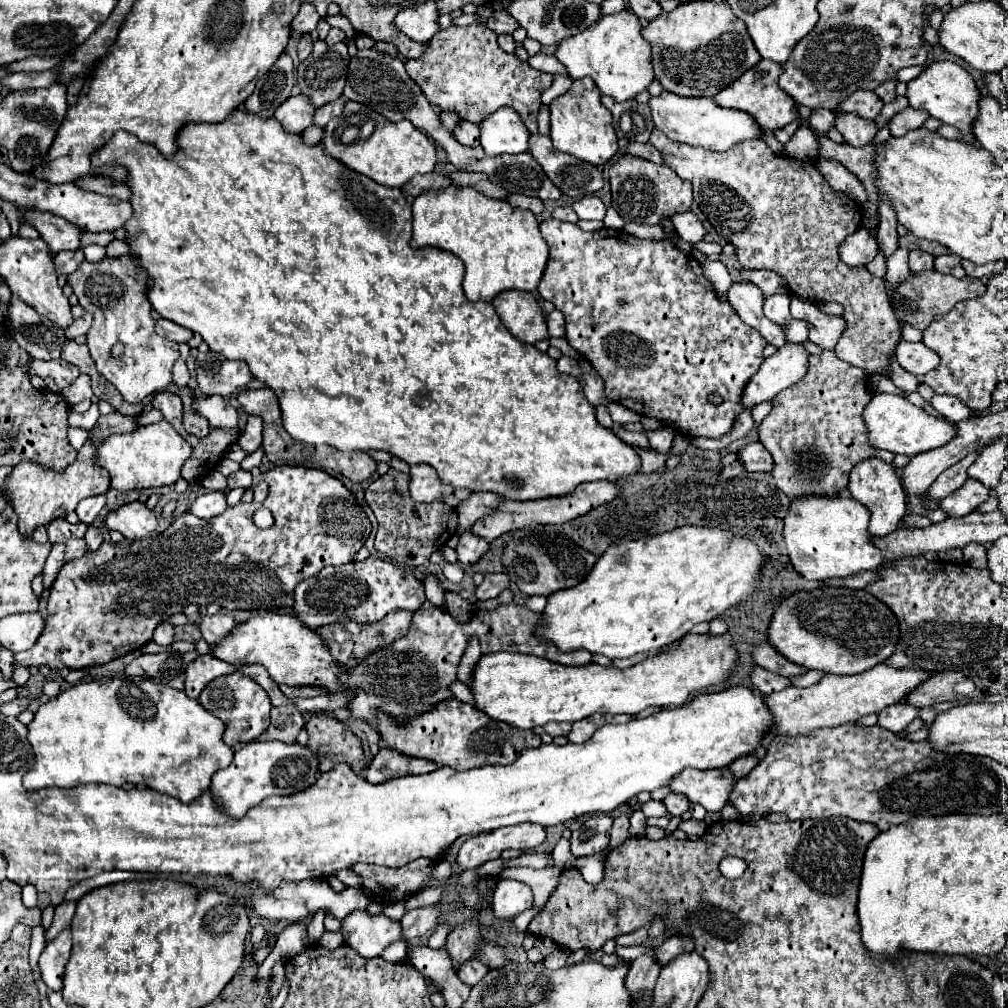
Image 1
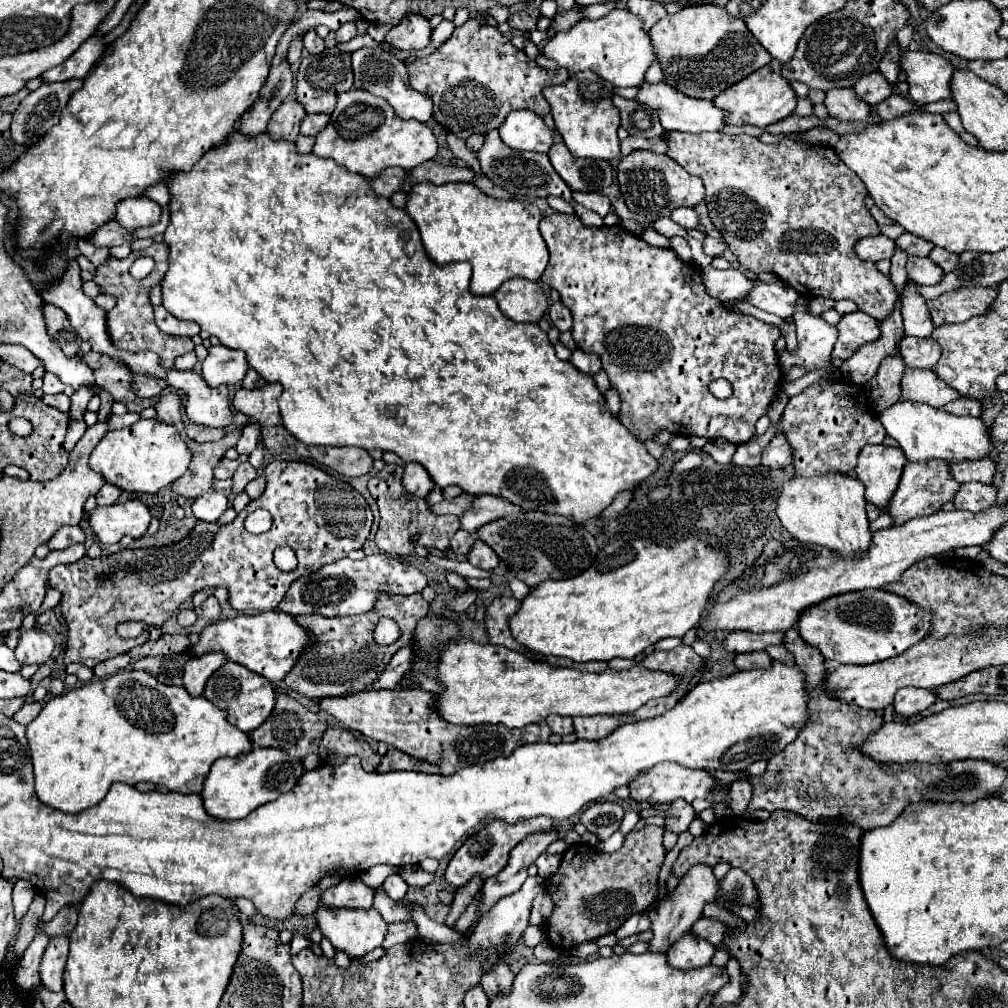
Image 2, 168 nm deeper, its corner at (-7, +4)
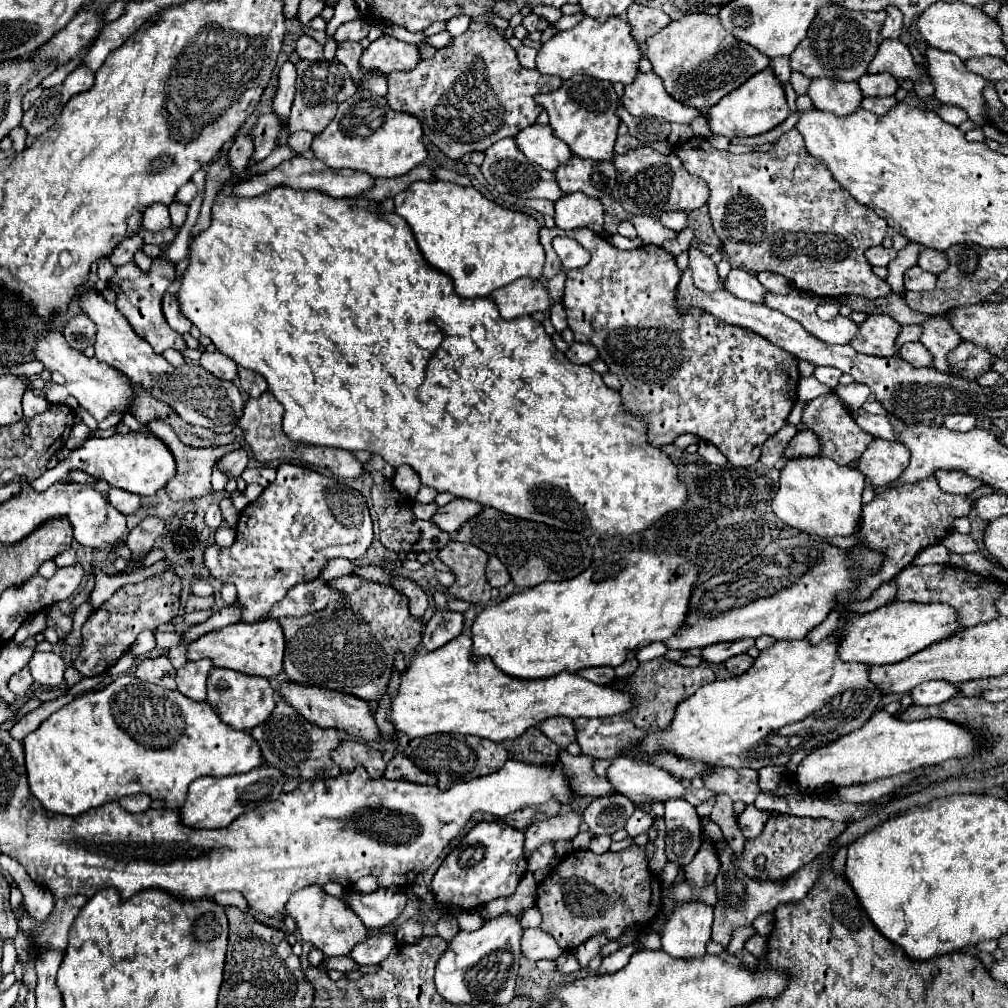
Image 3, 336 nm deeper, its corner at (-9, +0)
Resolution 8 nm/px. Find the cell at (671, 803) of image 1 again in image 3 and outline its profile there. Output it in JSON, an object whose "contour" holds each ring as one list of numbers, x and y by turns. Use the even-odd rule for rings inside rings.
{"contour":[[669,799,665,803,665,851,667,859,689,865,701,847,701,823,695,807,685,799]]}

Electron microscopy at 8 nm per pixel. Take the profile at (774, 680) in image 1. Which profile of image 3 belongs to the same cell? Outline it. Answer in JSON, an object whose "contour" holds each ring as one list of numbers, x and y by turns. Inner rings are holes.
{"contour":[[745,653,745,655,735,655,735,657,731,657,729,661,725,661,725,665,727,665,727,669,729,669,733,675,741,675,743,671,751,669,753,661,755,661,755,659]]}

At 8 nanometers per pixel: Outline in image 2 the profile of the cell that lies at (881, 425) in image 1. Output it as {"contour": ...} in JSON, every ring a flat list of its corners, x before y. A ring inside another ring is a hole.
{"contour":[[897,401,893,407,881,411,881,423,889,437,897,439,909,461,977,461,991,457,993,443,989,429,981,419,975,417,953,417,943,409,933,409,929,405,917,405,909,401]]}

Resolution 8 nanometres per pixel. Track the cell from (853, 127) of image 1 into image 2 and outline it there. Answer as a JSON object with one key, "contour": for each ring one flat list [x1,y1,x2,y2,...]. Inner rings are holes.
{"contour":[[849,87,825,91,825,107,841,121,865,121,869,115,869,105]]}

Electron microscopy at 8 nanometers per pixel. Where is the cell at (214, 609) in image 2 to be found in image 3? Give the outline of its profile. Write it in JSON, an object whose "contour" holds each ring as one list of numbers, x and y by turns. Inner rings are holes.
{"contour":[[189,595,187,603,185,603,185,613,197,611,197,609,211,609,211,607,213,607,213,601,215,601,215,597,213,597,213,595,209,595,209,597,197,597,197,595]]}

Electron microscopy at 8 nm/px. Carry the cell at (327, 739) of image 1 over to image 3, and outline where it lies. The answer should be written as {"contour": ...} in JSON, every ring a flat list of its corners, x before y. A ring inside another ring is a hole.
{"contour":[[341,741,337,749,333,749,331,757,341,767,343,773,353,771,359,763,365,765,371,779,383,777,383,771,385,771,385,761,383,761,381,751,361,741]]}

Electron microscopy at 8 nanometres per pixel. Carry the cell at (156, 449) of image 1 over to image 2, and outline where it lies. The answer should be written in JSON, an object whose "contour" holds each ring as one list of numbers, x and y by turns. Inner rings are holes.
{"contour":[[139,419,131,427,109,431,91,451,89,467,105,477,107,483,133,493,157,493,179,479,189,465,189,447,173,425,155,419]]}

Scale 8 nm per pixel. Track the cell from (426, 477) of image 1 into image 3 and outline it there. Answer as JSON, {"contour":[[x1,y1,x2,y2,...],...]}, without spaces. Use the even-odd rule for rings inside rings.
{"contour":[[399,467,395,477,393,477,393,485,405,497,415,499,415,495,419,493,419,487,421,487,421,479,419,479,419,475,411,467]]}

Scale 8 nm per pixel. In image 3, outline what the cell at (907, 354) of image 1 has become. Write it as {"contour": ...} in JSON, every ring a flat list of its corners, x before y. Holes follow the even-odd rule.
{"contour":[[919,341,917,343,905,343,901,347,901,359,911,363,913,367,931,367,933,365,931,351,925,345,921,345]]}

